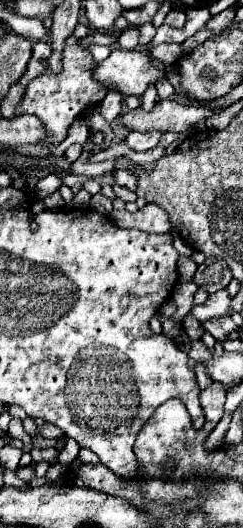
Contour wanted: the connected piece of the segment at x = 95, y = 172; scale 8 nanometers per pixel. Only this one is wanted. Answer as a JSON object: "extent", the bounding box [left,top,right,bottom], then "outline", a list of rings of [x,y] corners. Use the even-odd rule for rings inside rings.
{"extent":[70,152,114,178],"outline":[[[82,152],[82,156],[70,166],[70,172],[82,174],[82,176],[88,176],[88,178],[94,178],[94,176],[100,176],[100,174],[106,174],[106,172],[112,172],[112,170],[114,170],[114,160],[94,162],[94,160],[90,160],[88,152]]]}

